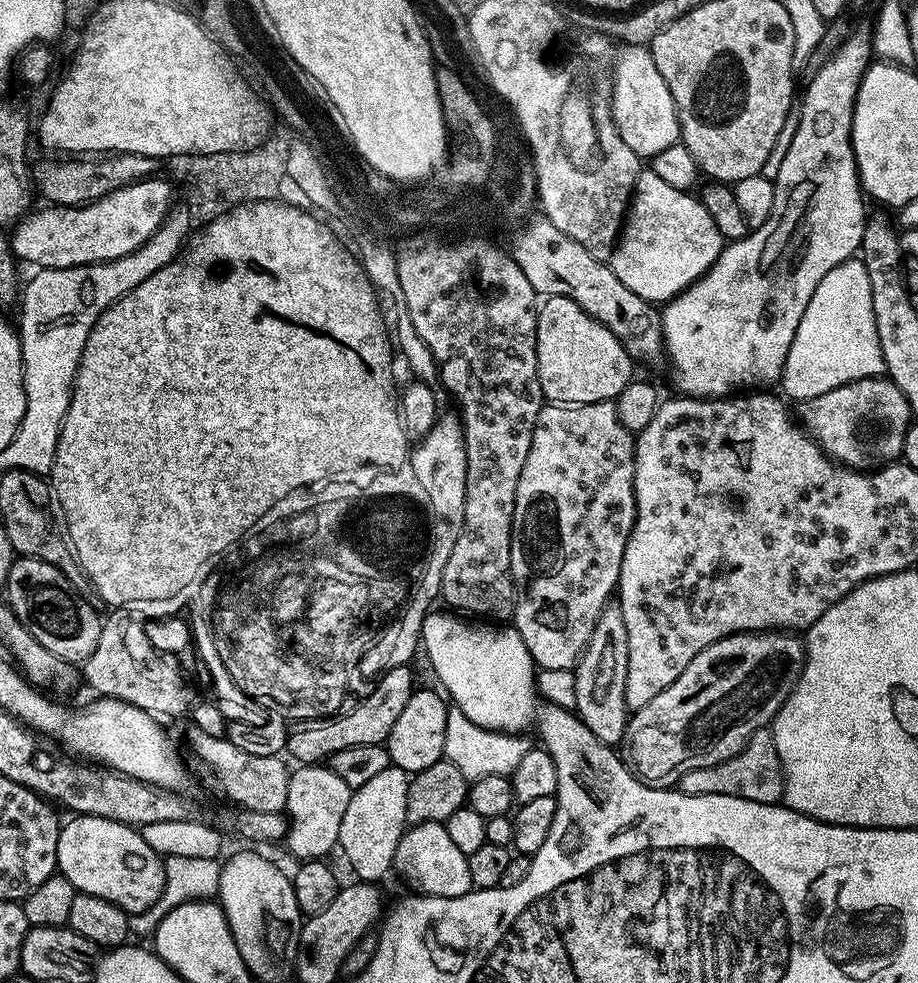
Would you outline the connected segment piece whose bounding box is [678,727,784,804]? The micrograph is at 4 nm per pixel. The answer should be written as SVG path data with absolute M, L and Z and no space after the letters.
M771 727L760 728L754 733L743 750L734 754L734 758L714 766L702 766L702 770L690 770L690 774L682 774L678 788L691 796L730 794L759 804L781 803L784 799L784 767L780 765Z

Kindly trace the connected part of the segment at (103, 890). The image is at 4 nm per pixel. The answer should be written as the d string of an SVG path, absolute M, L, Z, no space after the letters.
M76 814L71 819L69 824L67 821L61 827L58 838L56 866L59 875L65 876L76 887L77 893L109 900L111 904L118 905L123 912L133 914L154 907L159 902L160 895L163 894L164 860L146 844L142 832L135 827L101 816Z

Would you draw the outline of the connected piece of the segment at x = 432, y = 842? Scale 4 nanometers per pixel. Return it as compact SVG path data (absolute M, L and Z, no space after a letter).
M442 822L422 823L409 827L399 840L395 851L393 869L396 874L419 895L436 897L461 897L473 889L468 857L462 854L458 846L446 833Z

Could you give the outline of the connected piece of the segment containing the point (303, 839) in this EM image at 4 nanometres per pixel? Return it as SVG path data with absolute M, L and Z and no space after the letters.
M305 764L289 775L286 815L290 823L286 845L297 856L297 861L327 857L327 852L339 845L342 818L346 818L346 806L350 806L353 791L331 768L320 764Z

